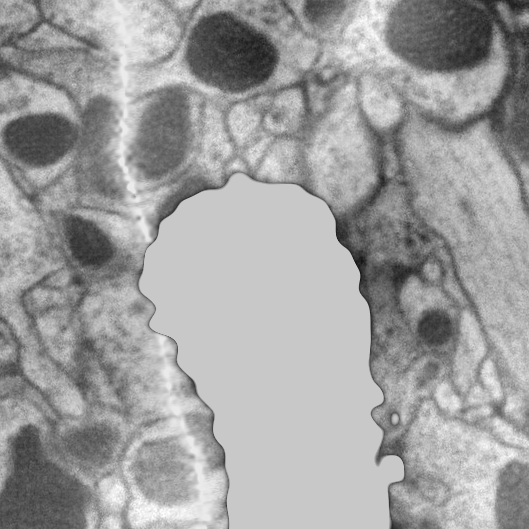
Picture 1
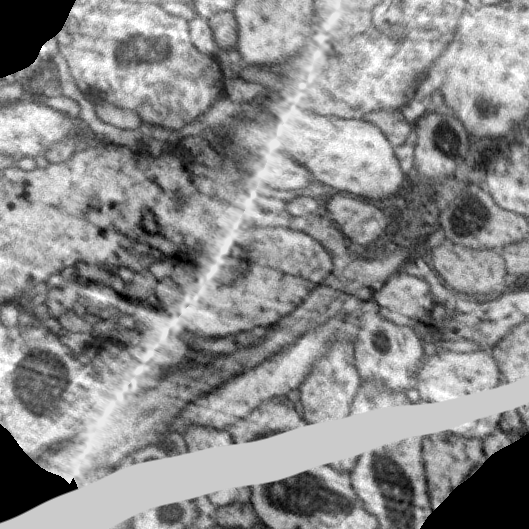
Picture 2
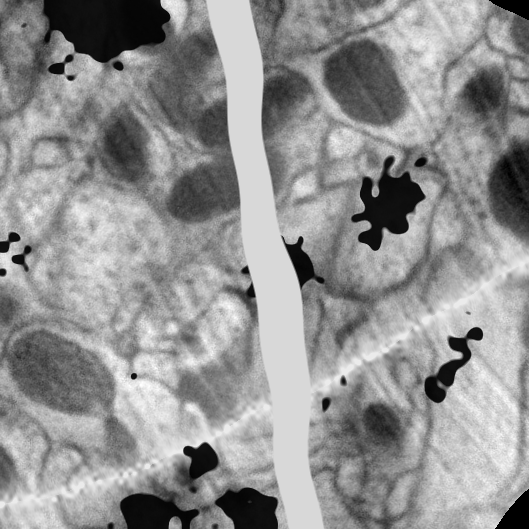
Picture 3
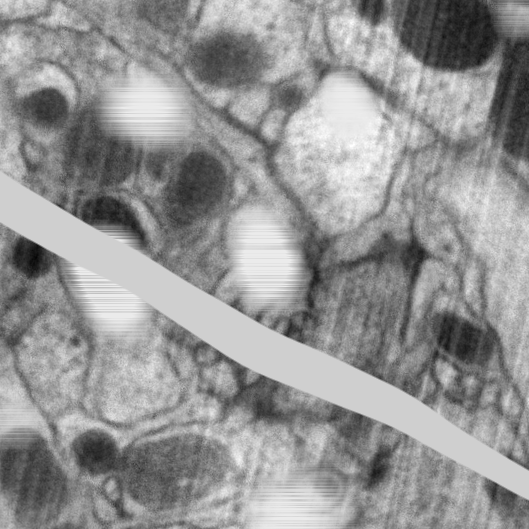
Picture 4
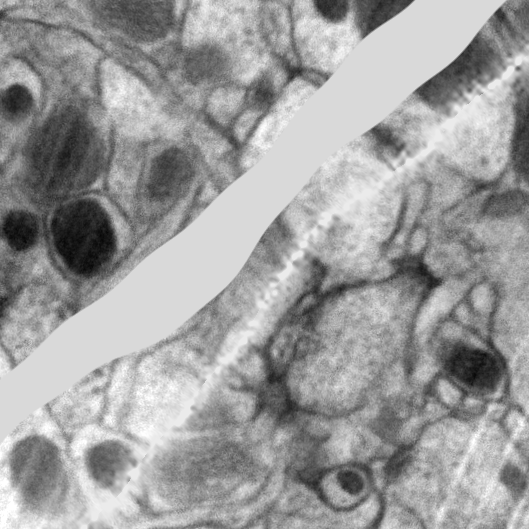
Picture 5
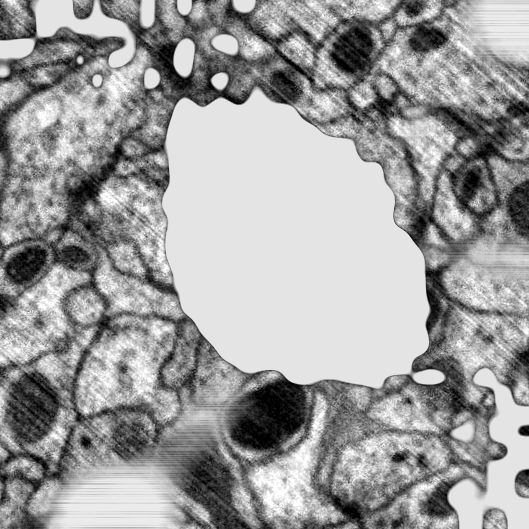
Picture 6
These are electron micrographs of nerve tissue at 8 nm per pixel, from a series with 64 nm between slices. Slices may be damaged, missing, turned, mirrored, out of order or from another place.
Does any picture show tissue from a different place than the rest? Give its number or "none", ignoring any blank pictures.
2

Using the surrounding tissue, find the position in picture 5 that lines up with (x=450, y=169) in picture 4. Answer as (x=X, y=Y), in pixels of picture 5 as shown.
(x=470, y=202)

